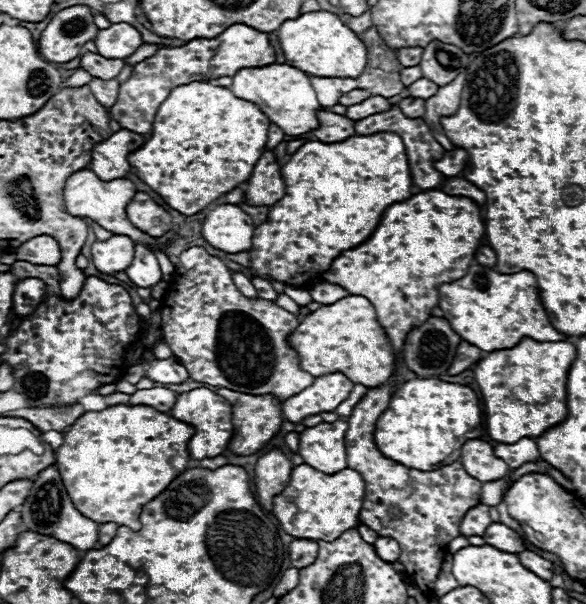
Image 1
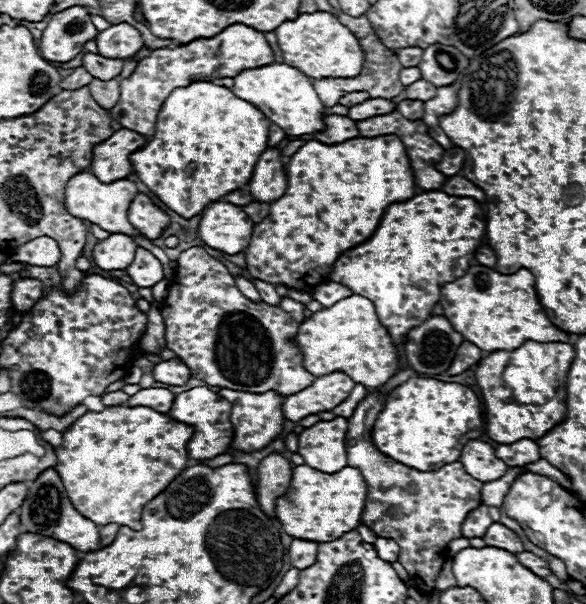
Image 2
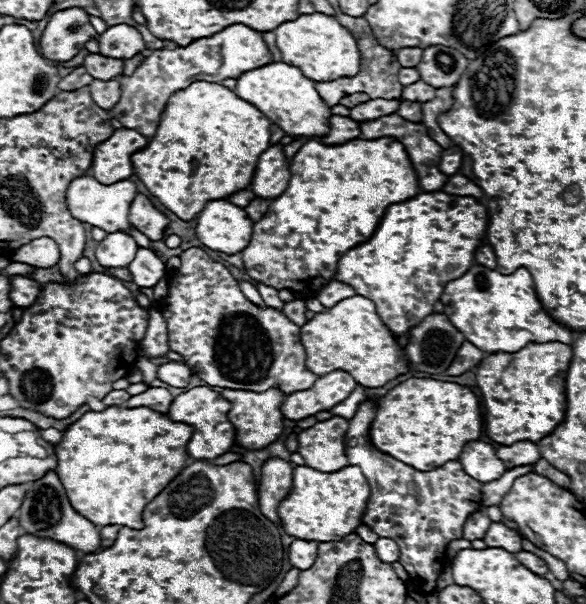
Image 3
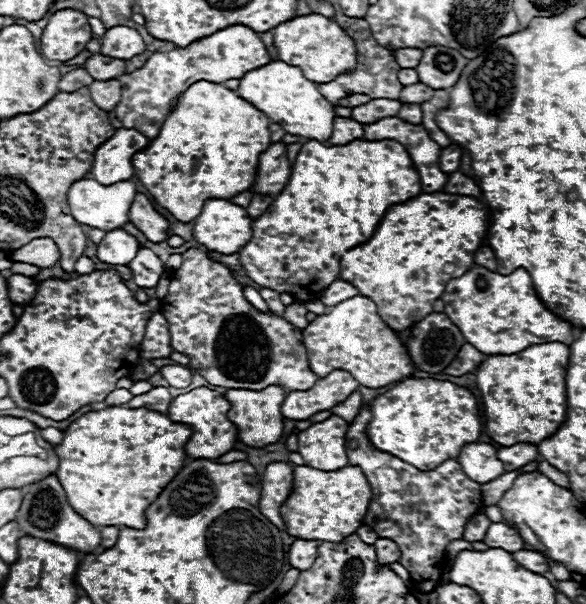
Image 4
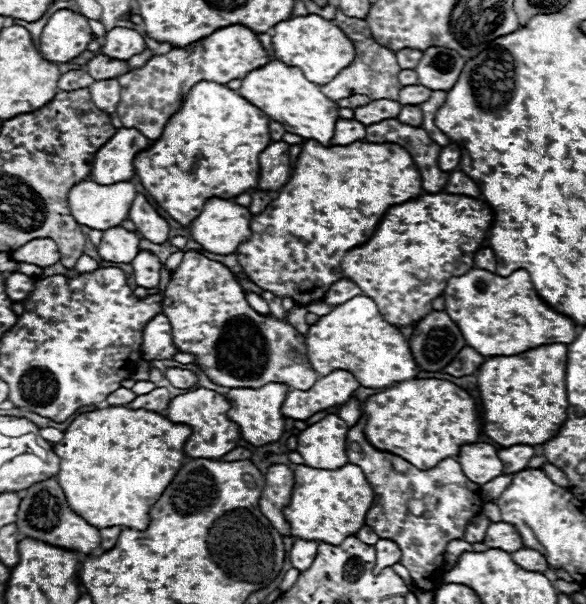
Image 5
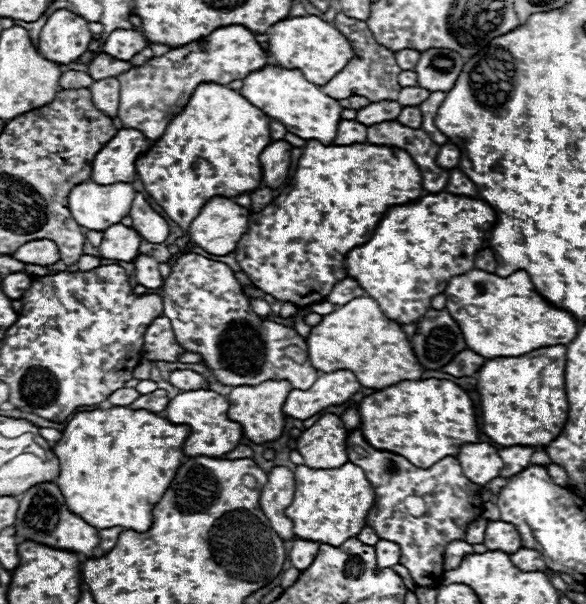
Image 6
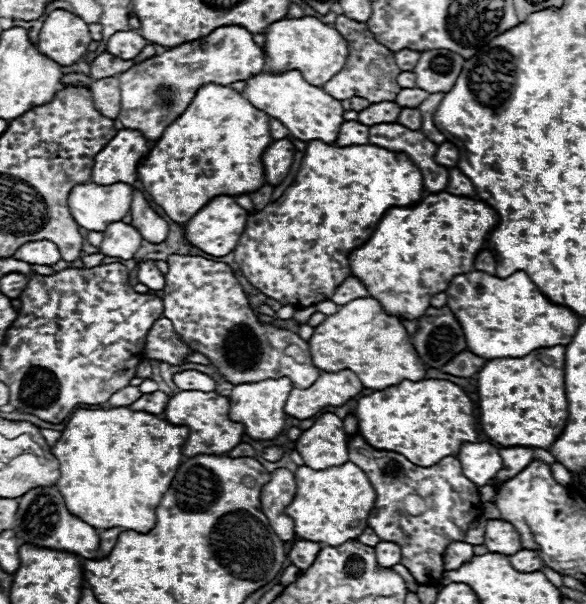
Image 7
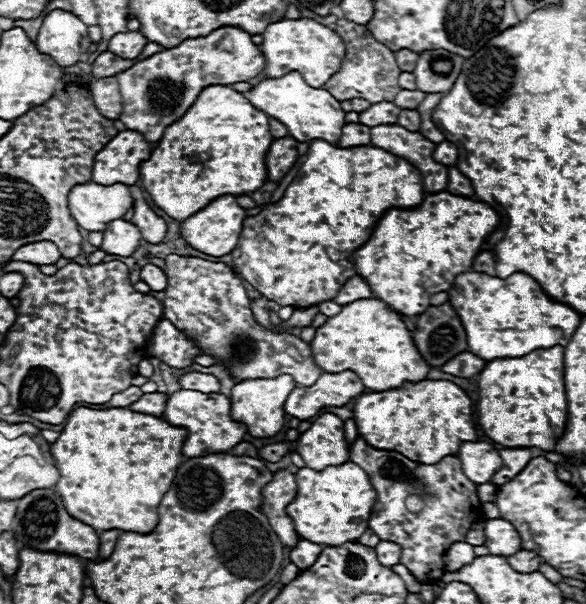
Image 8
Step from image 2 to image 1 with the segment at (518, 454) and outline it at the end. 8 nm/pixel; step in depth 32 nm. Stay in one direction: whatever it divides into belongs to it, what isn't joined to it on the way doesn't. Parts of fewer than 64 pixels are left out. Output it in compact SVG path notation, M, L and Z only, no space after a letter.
M522 438L514 444L498 444L494 448L496 456L502 458L510 468L518 468L524 462L536 462L538 460L538 446L532 438Z

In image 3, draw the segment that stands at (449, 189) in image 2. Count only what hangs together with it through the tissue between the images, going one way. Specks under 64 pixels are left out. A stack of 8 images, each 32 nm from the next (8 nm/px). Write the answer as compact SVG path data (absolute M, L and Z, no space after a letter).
M448 176L446 184L442 186L442 192L446 194L454 194L454 196L472 196L476 200L484 198L484 192L480 192L480 188L476 188L476 184L472 184L472 180L468 180L466 176Z

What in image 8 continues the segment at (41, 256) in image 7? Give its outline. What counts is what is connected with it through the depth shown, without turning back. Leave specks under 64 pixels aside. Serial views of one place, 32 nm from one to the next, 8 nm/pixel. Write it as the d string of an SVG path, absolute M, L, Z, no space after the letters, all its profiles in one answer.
M44 240L44 242L36 242L36 244L26 244L24 248L18 248L12 256L12 260L24 260L28 264L56 264L60 260L60 250L56 248L56 244Z

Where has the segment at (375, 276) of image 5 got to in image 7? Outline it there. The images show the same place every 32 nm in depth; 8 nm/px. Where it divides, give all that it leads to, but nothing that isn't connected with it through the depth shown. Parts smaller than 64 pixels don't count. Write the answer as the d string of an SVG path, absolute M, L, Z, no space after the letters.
M448 192L428 194L414 206L390 208L378 222L372 238L360 248L350 252L348 256L350 272L366 286L368 294L382 304L386 314L396 316L402 322L416 320L424 316L424 312L430 308L430 298L434 294L446 292L454 276L472 270L474 258L494 226L496 226L496 212L488 208L488 204L484 204L482 200L452 196Z

